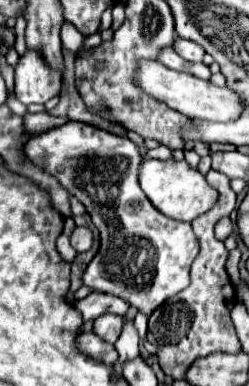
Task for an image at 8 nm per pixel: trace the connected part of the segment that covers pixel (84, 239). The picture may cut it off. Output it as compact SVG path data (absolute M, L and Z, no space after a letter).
M76 228L70 240L72 240L72 246L74 246L78 252L86 252L86 250L92 248L94 234L92 234L90 228Z

